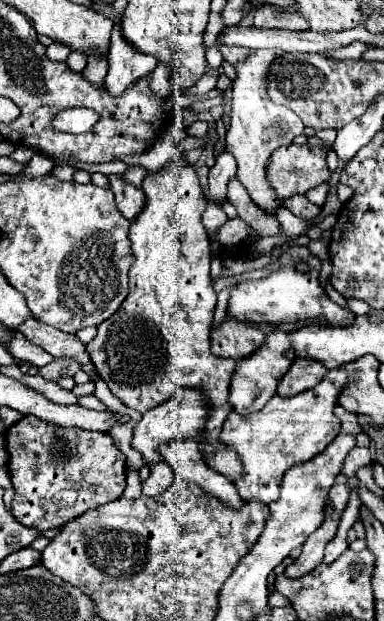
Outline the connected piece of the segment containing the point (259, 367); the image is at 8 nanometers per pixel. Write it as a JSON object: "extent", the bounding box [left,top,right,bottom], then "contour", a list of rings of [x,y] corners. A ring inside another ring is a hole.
{"extent":[229,331,297,415],"contour":[[[273,331],[265,335],[263,347],[255,351],[255,355],[249,355],[243,359],[243,363],[237,363],[233,381],[231,381],[231,393],[229,393],[229,403],[233,405],[233,411],[239,411],[239,415],[247,415],[249,411],[263,409],[265,403],[275,395],[279,379],[287,373],[291,363],[297,359],[297,355],[291,351],[291,343],[287,343],[287,333],[285,331]],[[247,411],[247,413],[243,413]]]}

